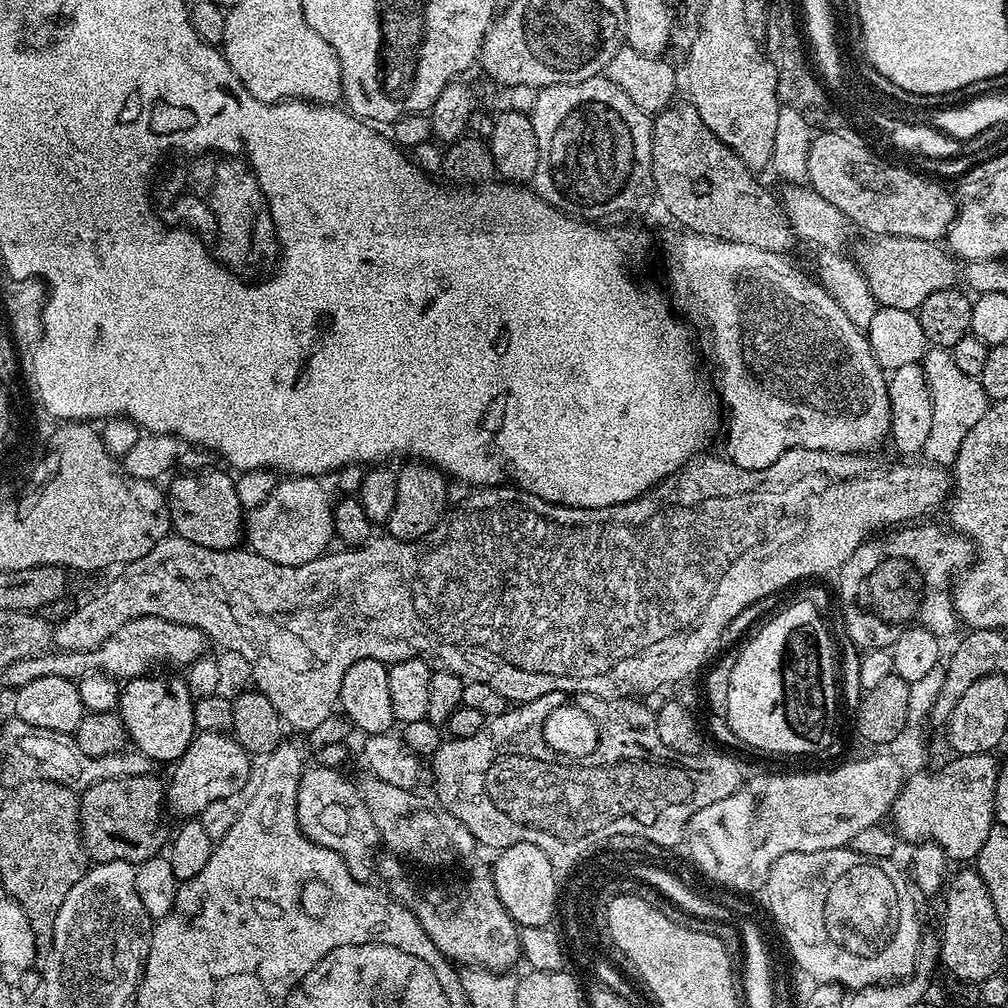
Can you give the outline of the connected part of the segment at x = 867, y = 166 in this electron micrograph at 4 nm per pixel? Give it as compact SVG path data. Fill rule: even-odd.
M847 130L820 132L812 137L807 183L822 198L826 198L827 202L836 206L857 229L865 228L872 236L905 236L933 242L947 237L948 227L956 217L958 200L953 193L951 196L940 185L943 183L939 179L931 179L927 180L926 177L919 176L918 173L911 172L908 168L899 168L898 165L883 160L874 149L864 145L862 137L855 136Z

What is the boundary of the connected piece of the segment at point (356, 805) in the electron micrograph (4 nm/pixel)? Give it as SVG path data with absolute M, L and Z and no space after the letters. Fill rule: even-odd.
M319 766L305 767L298 782L298 802L296 817L300 831L309 841L342 858L356 880L371 881L378 859L376 846L381 843L378 830L370 818L357 785L343 776L343 771Z

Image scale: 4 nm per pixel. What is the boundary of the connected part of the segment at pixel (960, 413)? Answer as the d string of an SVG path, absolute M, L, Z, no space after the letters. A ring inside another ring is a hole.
M929 347L923 356L921 368L926 374L927 388L930 390L931 418L929 437L926 438L923 457L937 466L950 466L955 463L962 440L973 428L975 422L988 411L990 401L981 388L980 382L960 368L949 349Z

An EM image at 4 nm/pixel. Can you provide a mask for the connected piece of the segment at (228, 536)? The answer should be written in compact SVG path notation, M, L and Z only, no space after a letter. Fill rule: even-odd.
M214 471L173 475L167 481L169 484L166 484L168 513L175 535L186 538L198 546L225 552L228 548L237 547L245 539L246 509L238 500L235 479L232 476L228 477L227 471Z

